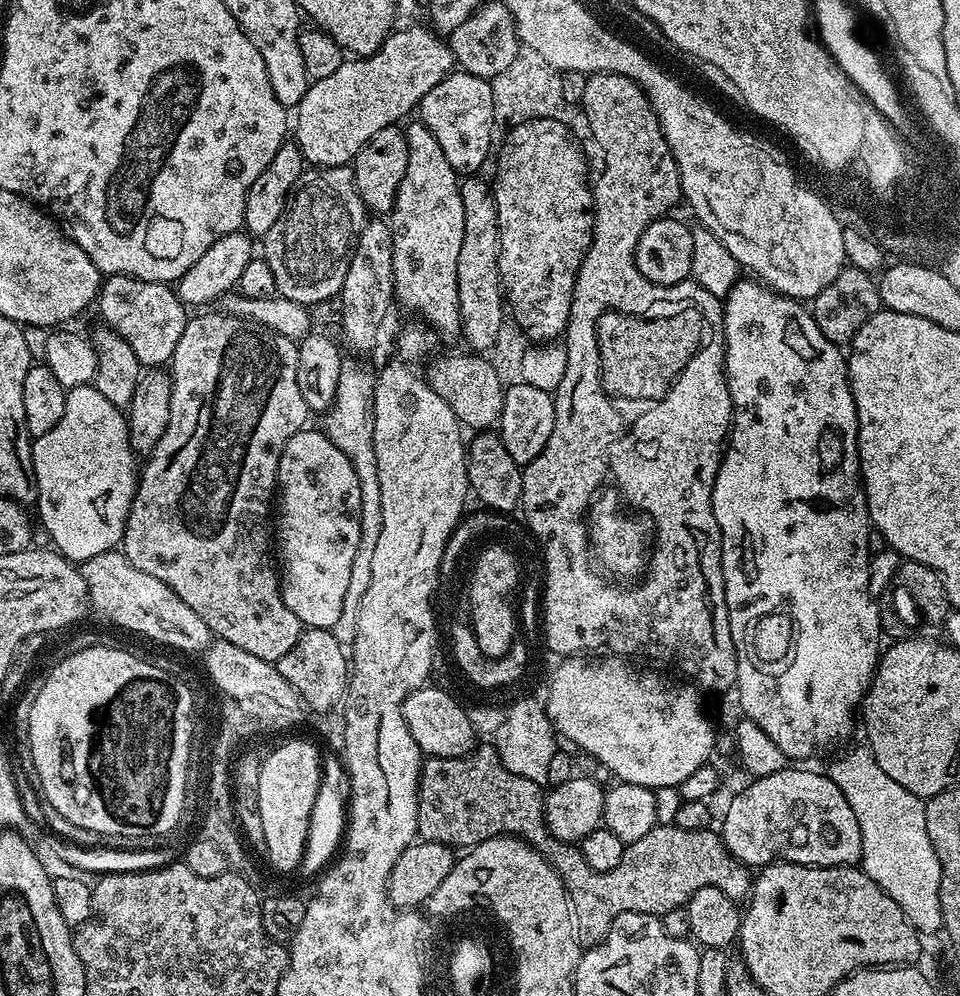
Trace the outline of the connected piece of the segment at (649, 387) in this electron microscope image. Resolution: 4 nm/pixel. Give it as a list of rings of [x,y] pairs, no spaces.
[[[684,306],[676,312],[673,316],[656,316],[653,320],[643,320],[640,314],[629,314],[627,312],[618,312],[615,310],[609,310],[602,313],[596,323],[596,337],[598,338],[598,354],[600,355],[600,373],[602,374],[602,386],[604,391],[608,393],[609,397],[617,398],[621,396],[624,400],[648,400],[644,402],[655,402],[661,400],[669,388],[672,387],[672,383],[682,374],[682,370],[691,362],[692,357],[700,351],[700,341],[704,338],[704,320],[700,317],[700,312],[695,306]]]

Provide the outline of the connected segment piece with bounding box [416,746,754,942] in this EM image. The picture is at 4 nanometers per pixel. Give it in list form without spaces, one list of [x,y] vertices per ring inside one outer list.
[[[477,746],[465,756],[458,758],[438,758],[433,756],[423,761],[420,770],[420,789],[418,798],[417,833],[423,839],[442,842],[456,850],[475,848],[495,836],[516,836],[524,840],[531,848],[538,850],[546,862],[564,883],[564,889],[575,899],[575,908],[582,917],[582,926],[587,939],[592,942],[603,940],[608,927],[618,918],[618,914],[627,912],[649,912],[652,916],[662,917],[665,912],[682,908],[699,888],[717,888],[726,894],[726,898],[737,902],[749,899],[754,883],[754,876],[749,865],[742,864],[732,857],[728,847],[724,845],[721,833],[712,832],[708,828],[698,830],[682,830],[676,823],[668,825],[656,824],[649,833],[625,847],[622,862],[614,866],[614,870],[599,872],[586,866],[586,858],[582,858],[576,844],[568,844],[564,840],[554,838],[544,821],[544,798],[546,792],[541,785],[528,778],[511,773],[503,765],[495,747]]]

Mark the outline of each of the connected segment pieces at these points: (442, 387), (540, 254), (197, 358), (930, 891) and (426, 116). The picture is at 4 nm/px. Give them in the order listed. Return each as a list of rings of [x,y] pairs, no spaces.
[[[468,354],[472,356],[452,356],[444,360],[430,375],[430,383],[439,392],[441,398],[456,412],[461,425],[472,427],[472,430],[488,430],[499,425],[504,402],[505,381],[500,381],[500,372],[484,354]]]
[[[550,122],[523,124],[517,132],[512,132],[512,140],[507,143],[504,158],[505,165],[502,166],[502,171],[498,174],[498,184],[494,188],[494,199],[498,210],[498,230],[500,231],[500,253],[498,254],[500,287],[506,297],[511,319],[512,316],[516,319],[517,326],[532,339],[529,341],[552,342],[557,338],[563,337],[564,328],[568,325],[570,302],[574,294],[574,282],[578,278],[578,270],[582,266],[582,258],[588,252],[588,247],[592,241],[594,209],[588,204],[588,192],[584,192],[584,164],[581,164],[580,156],[576,156],[576,148],[572,147],[572,143],[567,139],[566,133],[560,129],[560,124],[551,124]]]
[[[219,311],[208,312],[205,316],[193,315],[188,321],[186,330],[182,330],[182,338],[178,338],[178,346],[174,346],[174,354],[170,361],[170,375],[172,377],[172,393],[170,394],[170,422],[166,422],[166,434],[162,434],[162,439],[158,446],[143,461],[142,471],[138,476],[136,486],[136,496],[130,506],[130,514],[126,518],[124,527],[124,538],[122,541],[122,551],[127,560],[142,574],[154,574],[158,582],[166,582],[202,622],[206,622],[208,631],[213,637],[233,643],[241,650],[246,650],[249,654],[254,654],[257,658],[262,658],[275,662],[298,642],[302,631],[300,619],[286,606],[286,602],[280,593],[281,577],[278,575],[277,565],[274,563],[274,556],[268,551],[273,551],[274,544],[268,541],[268,507],[273,507],[274,493],[278,488],[276,475],[278,466],[282,458],[282,450],[294,434],[305,431],[310,411],[305,398],[298,388],[298,366],[299,350],[297,341],[286,338],[274,330],[270,330],[261,324],[255,324],[253,320],[243,320],[241,316],[231,314],[221,314]]]
[[[867,746],[852,748],[845,756],[838,757],[826,768],[826,775],[842,790],[846,802],[850,802],[850,810],[854,810],[854,818],[858,818],[858,830],[862,834],[860,864],[864,873],[902,906],[902,914],[906,914],[917,932],[939,933],[944,926],[942,906],[938,906],[942,866],[926,835],[924,800],[910,794],[906,786],[898,786],[898,782],[878,766],[872,749]]]
[[[453,70],[420,99],[419,112],[419,123],[425,124],[430,134],[434,134],[453,170],[458,174],[476,174],[484,160],[481,149],[488,141],[488,116],[495,114],[491,83],[472,73]]]

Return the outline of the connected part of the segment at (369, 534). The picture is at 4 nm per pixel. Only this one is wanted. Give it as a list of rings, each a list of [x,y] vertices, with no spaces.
[[[350,363],[344,366],[337,382],[336,397],[332,407],[323,413],[325,436],[350,458],[354,470],[358,474],[358,482],[362,490],[362,514],[360,515],[360,537],[358,550],[354,554],[354,562],[350,566],[350,582],[346,586],[346,598],[342,602],[342,615],[330,629],[336,636],[348,636],[352,639],[358,630],[358,606],[362,602],[362,594],[366,594],[366,586],[370,586],[370,566],[374,559],[374,549],[378,543],[378,534],[382,534],[382,494],[378,486],[378,470],[372,445],[372,395],[376,389],[374,376],[364,368]]]

